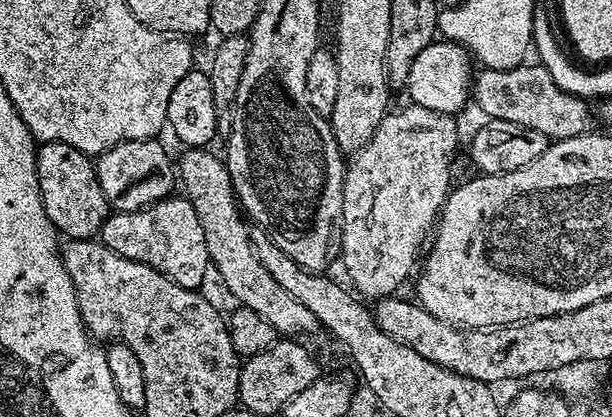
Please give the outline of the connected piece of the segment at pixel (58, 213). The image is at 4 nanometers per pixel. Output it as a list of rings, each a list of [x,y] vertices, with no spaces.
[[[63,142],[41,143],[36,153],[40,196],[44,212],[48,212],[48,220],[52,220],[54,229],[70,240],[94,238],[108,217],[106,197],[104,192],[100,192],[95,163],[84,152],[72,148],[72,144]]]

